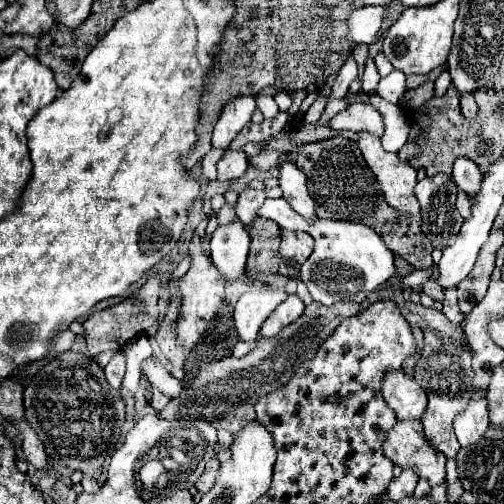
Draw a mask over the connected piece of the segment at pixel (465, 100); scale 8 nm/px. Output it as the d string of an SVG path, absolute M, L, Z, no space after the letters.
M463 93L463 95L461 95L461 111L463 111L463 115L467 115L467 117L475 117L477 105L475 105L475 101L473 101L473 93Z

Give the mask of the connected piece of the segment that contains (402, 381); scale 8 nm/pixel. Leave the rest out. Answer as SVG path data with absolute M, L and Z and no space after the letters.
M385 371L381 395L397 419L419 419L427 407L423 387L413 377L407 377L405 371Z

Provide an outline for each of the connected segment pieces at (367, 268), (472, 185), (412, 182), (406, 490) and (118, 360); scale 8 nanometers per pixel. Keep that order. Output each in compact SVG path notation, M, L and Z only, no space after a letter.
M267 199L259 209L259 217L279 223L279 227L289 231L305 231L313 237L315 246L310 257L303 263L301 281L309 287L313 301L323 305L335 303L361 303L369 291L385 285L395 275L393 253L385 247L383 239L367 225L353 221L333 221L333 219L313 219L307 221L291 209L291 205L281 199Z
M459 157L453 165L453 181L457 187L461 187L469 197L477 195L479 183L481 183L483 173L479 171L477 163L473 163L469 157Z
M361 131L357 145L363 159L375 173L387 203L393 209L405 213L419 213L419 203L413 193L417 185L417 171L399 159L397 153L389 153L381 147L381 139L369 131Z
M409 467L409 469L403 469L401 475L395 477L395 479L389 483L389 487L387 487L387 497L393 499L393 501L403 499L405 495L411 493L411 485L415 485L415 483L417 483L417 473L413 473L411 467Z
M117 351L113 355L113 359L105 367L105 375L107 375L107 381L113 389L121 387L121 381L123 381L123 375L125 375L125 353L123 351Z

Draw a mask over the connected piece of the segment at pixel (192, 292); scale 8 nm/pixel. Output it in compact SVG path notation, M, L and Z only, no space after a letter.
M193 235L191 243L189 243L189 255L191 255L191 267L189 267L187 275L181 277L181 281L179 281L183 305L179 311L179 325L177 325L179 339L183 341L183 345L187 349L195 347L195 343L205 335L205 331L209 329L211 321L215 319L217 309L219 309L223 295L225 295L225 279L221 279L221 273L217 271L217 267L203 253L201 243L199 243L199 235Z

